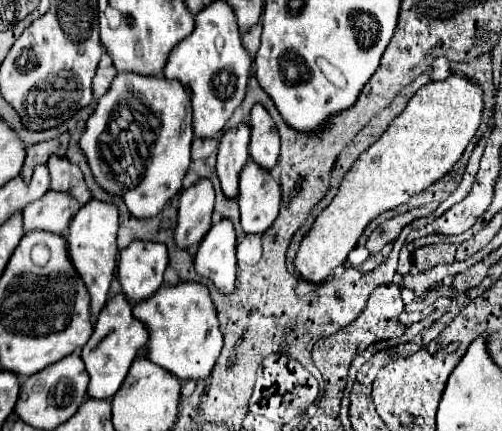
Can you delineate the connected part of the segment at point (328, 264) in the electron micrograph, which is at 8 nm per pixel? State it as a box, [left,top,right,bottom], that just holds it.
[294,73,482,283]

